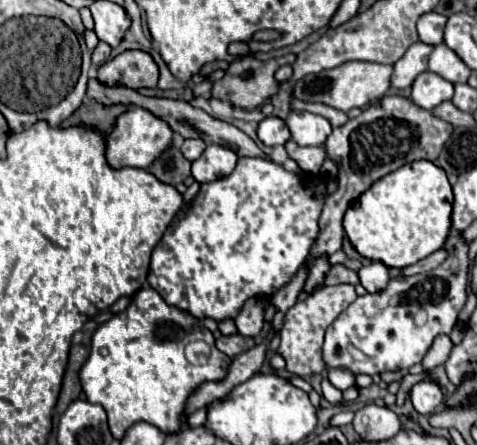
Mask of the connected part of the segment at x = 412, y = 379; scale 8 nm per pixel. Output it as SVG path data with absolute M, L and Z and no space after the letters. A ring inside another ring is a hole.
M423 371L420 374L411 374L407 373L404 378L401 380L402 382L400 383L399 390L396 395L396 405L402 406L405 403L405 400L408 396L408 393L410 389L420 381L425 381L427 380L428 377L428 372Z

